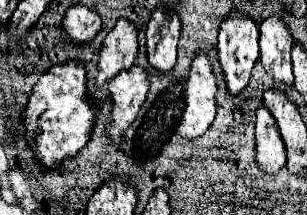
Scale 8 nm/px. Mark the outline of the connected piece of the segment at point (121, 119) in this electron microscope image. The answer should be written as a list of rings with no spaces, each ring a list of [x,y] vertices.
[[[133,66],[133,70],[125,70],[123,74],[111,80],[109,96],[111,96],[113,108],[109,118],[111,120],[109,130],[105,132],[105,136],[113,142],[113,146],[121,144],[123,132],[137,118],[137,112],[145,102],[147,88],[149,88],[147,74],[139,66]]]

